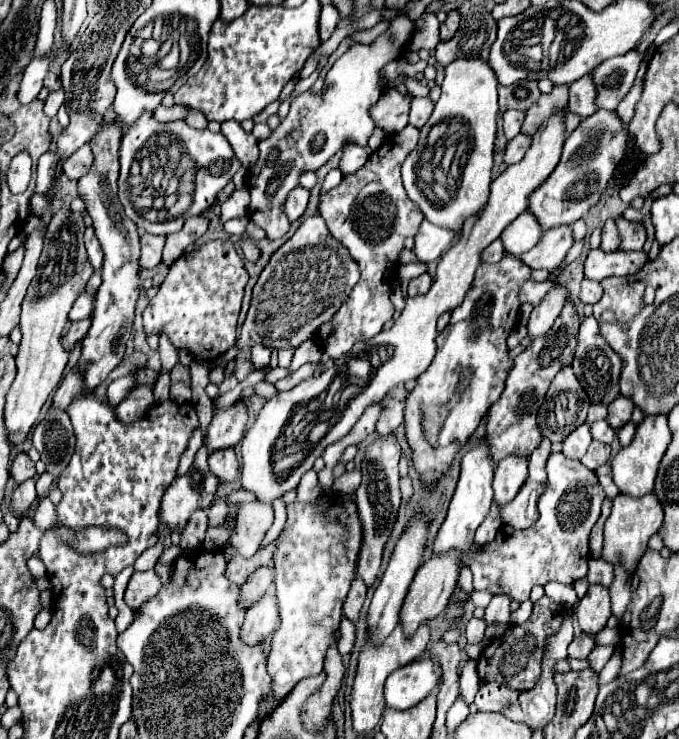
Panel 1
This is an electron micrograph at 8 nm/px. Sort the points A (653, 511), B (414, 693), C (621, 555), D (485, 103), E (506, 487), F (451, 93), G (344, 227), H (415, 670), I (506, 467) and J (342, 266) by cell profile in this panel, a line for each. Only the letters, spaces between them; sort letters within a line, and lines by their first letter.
A C
B H
D F
E I
G
J

